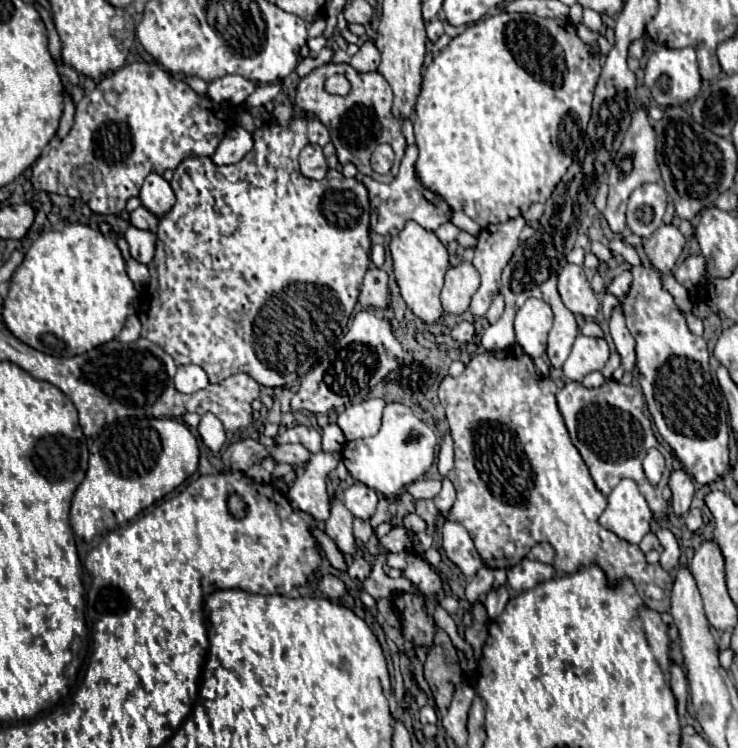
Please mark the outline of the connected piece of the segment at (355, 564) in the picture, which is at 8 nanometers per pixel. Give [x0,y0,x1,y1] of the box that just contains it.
[347,557,371,581]

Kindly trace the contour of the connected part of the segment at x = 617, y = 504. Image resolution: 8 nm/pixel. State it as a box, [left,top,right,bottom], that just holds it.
[599,479,653,545]

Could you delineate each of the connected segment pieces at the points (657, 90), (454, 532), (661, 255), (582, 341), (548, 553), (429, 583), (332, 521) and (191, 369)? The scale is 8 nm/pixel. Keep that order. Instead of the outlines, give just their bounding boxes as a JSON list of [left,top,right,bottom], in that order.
[[645,47,701,107],[441,521,483,575],[643,225,685,275],[563,335,609,381],[527,543,555,565],[403,555,441,595],[325,497,355,555],[175,365,209,393]]

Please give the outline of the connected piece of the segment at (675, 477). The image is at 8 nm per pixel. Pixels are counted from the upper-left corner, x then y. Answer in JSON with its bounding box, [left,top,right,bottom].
[669,471,695,517]

